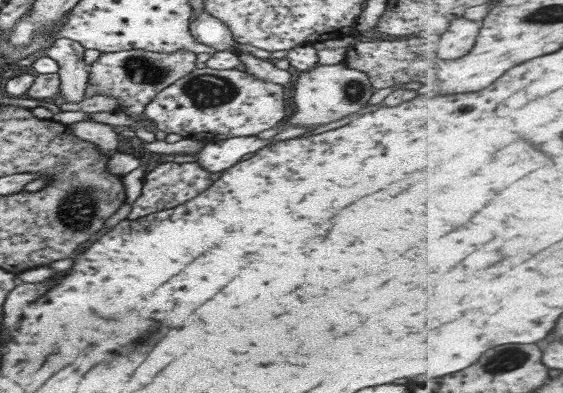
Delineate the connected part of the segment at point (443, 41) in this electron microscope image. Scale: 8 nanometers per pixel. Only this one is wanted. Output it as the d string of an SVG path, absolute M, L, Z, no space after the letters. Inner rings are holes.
M465 16L455 17L449 29L438 39L430 41L437 55L444 60L467 56L476 44L483 26L482 21L473 21Z

